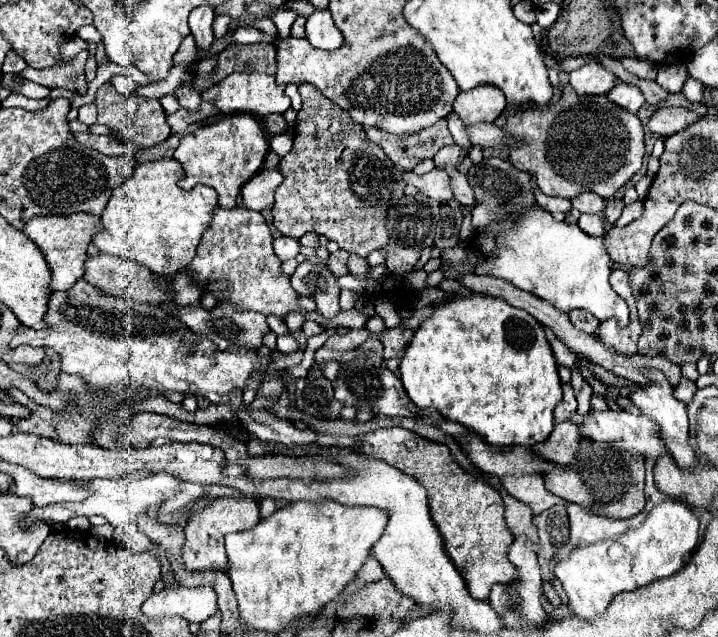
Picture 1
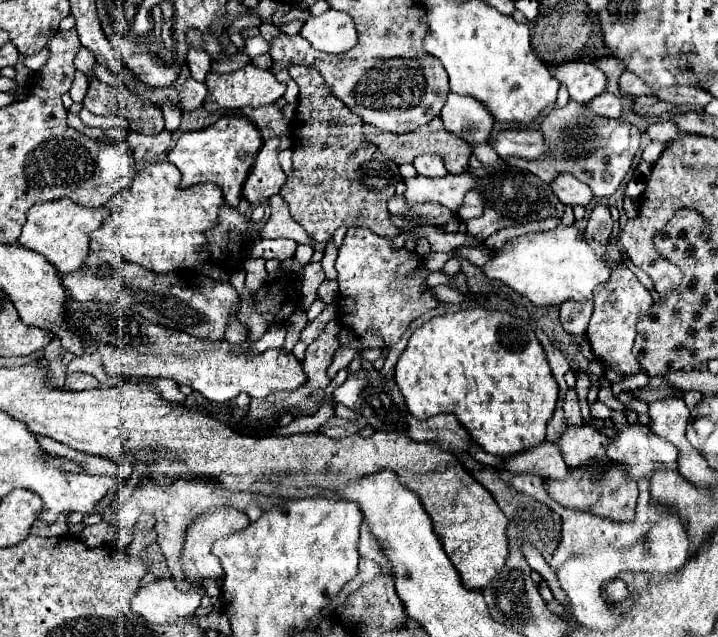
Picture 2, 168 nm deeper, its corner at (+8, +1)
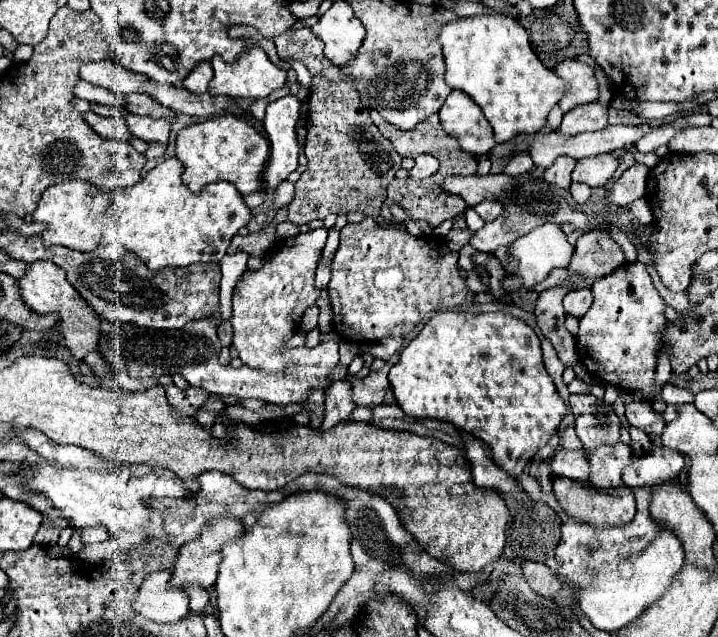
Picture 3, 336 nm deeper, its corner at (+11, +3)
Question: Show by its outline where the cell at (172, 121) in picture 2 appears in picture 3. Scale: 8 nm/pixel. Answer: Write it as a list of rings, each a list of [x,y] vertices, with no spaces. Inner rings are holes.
[[[127,115],[127,125],[131,133],[147,143],[159,143],[167,145],[171,123],[165,119],[151,119],[151,117],[139,117],[139,115]]]

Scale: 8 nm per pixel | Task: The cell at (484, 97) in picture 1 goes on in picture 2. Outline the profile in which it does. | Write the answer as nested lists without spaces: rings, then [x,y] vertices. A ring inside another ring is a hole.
[[[456,93],[448,95],[440,117],[446,131],[456,133],[468,143],[488,141],[494,127],[494,119],[492,115],[488,115],[488,107],[484,107],[484,103],[478,103],[478,99],[460,97]]]

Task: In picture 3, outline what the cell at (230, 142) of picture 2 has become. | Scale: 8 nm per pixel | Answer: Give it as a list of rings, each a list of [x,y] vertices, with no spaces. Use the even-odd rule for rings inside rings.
[[[225,113],[213,119],[183,127],[175,141],[177,159],[185,165],[183,181],[193,191],[199,193],[205,183],[229,181],[233,183],[241,195],[249,195],[261,189],[261,169],[265,169],[265,161],[269,161],[269,143],[267,139],[247,121]]]

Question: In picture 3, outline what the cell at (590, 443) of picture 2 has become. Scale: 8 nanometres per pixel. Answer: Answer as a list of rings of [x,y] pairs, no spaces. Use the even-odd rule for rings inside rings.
[[[625,443],[617,445],[601,445],[593,453],[587,453],[591,465],[591,485],[597,489],[615,489],[623,485],[621,473],[625,465],[629,465],[633,453]]]

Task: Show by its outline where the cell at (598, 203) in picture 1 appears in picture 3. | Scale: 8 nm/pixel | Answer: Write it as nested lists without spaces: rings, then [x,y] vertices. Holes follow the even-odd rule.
[[[559,157],[549,169],[543,171],[543,179],[547,183],[553,183],[561,189],[569,189],[571,185],[571,171],[575,169],[577,165],[577,159],[571,159],[571,157]]]

